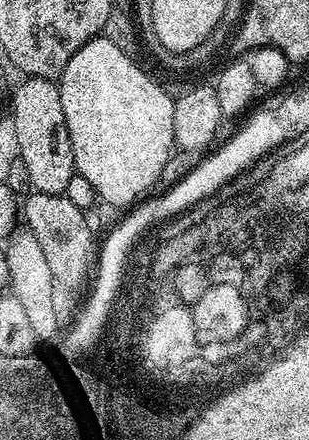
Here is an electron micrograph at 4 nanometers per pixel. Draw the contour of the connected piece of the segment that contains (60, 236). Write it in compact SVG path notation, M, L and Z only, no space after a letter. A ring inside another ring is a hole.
M31 192L29 196L24 201L24 219L30 223L28 232L40 243L48 267L52 267L54 276L63 286L71 285L78 289L83 284L83 288L91 280L98 259L99 242L96 237L94 241L94 229L86 218L89 216L65 195Z

